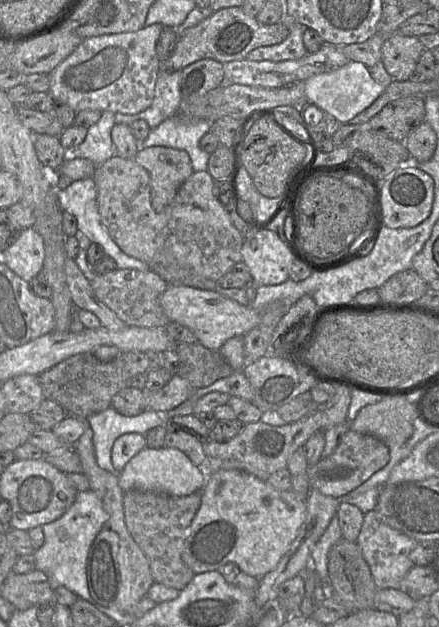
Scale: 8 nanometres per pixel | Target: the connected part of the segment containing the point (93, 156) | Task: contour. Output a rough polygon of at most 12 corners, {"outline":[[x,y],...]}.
{"outline":[[104,111],[70,157],[96,167],[115,155],[115,113]]}

